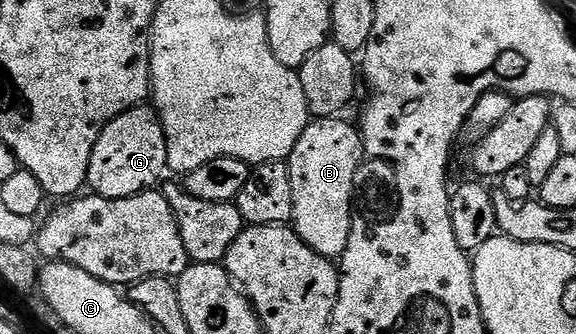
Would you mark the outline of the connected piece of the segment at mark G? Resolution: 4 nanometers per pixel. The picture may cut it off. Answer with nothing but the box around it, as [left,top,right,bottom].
[87,106,168,200]

